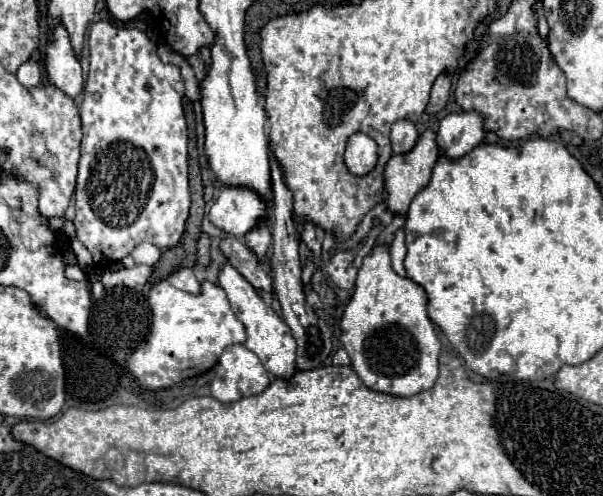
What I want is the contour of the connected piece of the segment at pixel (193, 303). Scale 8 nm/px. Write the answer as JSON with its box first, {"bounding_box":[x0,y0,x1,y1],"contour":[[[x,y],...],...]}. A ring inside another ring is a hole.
{"bounding_box":[127,280,245,390],"contour":[[[161,280],[161,282],[153,284],[153,288],[149,290],[149,306],[151,306],[151,314],[153,314],[151,334],[149,334],[147,342],[143,342],[127,360],[129,372],[145,388],[151,388],[151,390],[169,388],[183,378],[203,374],[215,366],[215,362],[219,360],[219,356],[223,354],[223,350],[227,346],[245,342],[245,326],[239,322],[239,318],[231,310],[225,290],[213,282],[201,282],[201,292],[189,294],[189,292],[179,290],[179,288],[173,288],[167,280]]]}

